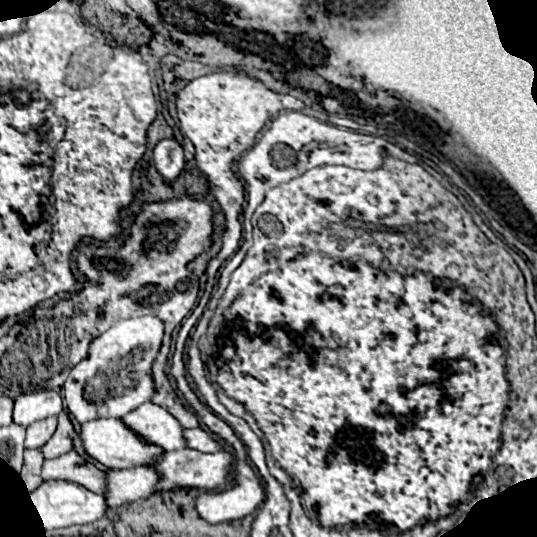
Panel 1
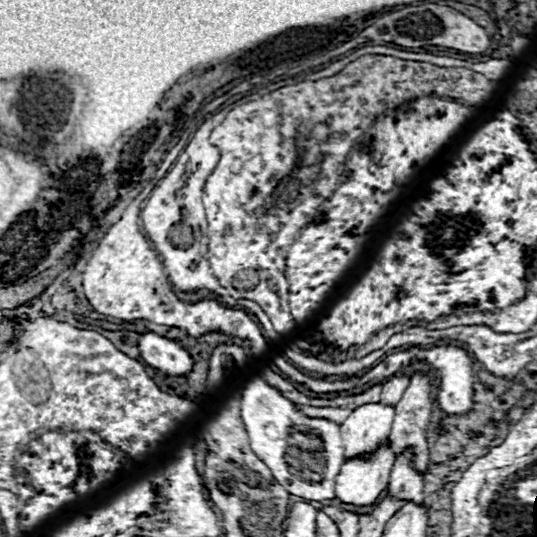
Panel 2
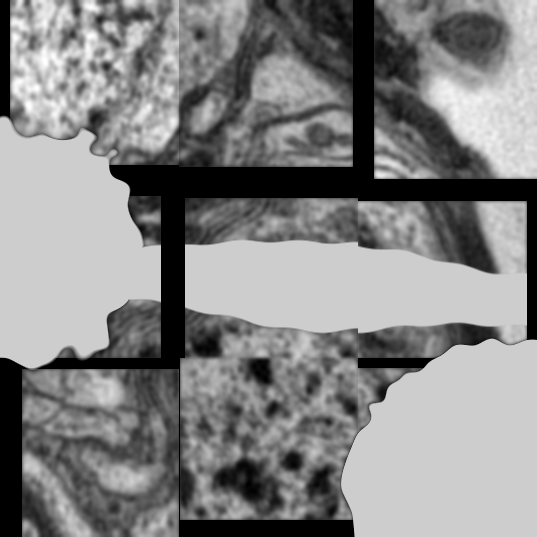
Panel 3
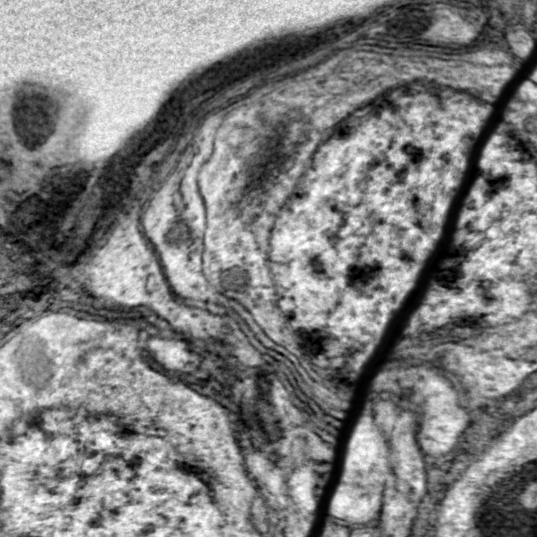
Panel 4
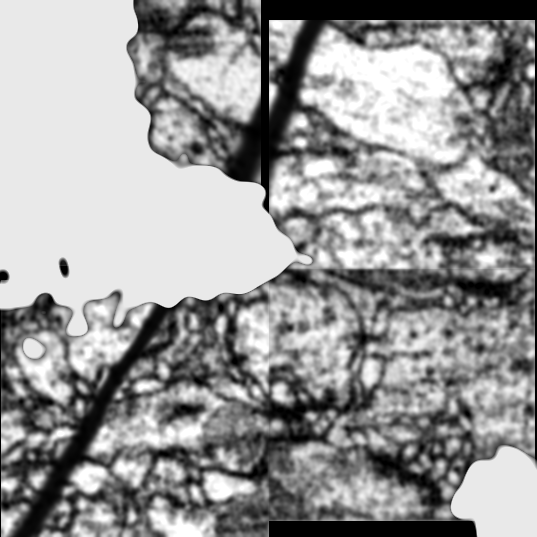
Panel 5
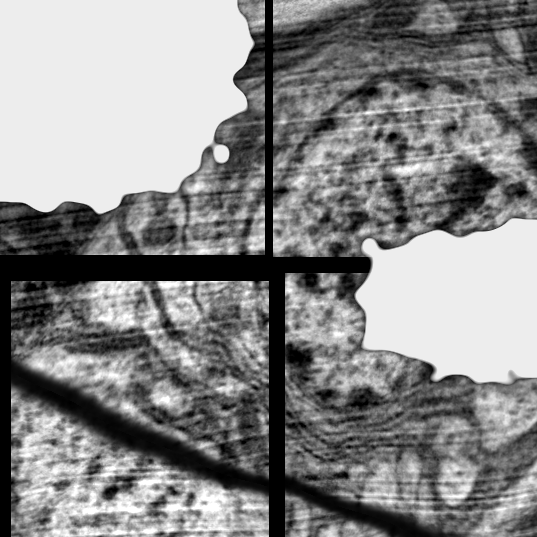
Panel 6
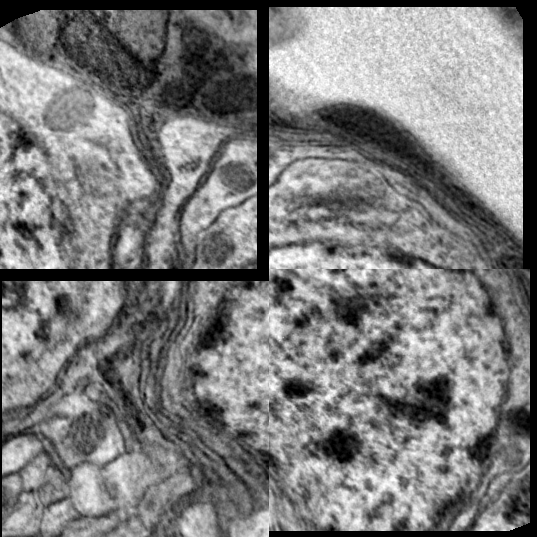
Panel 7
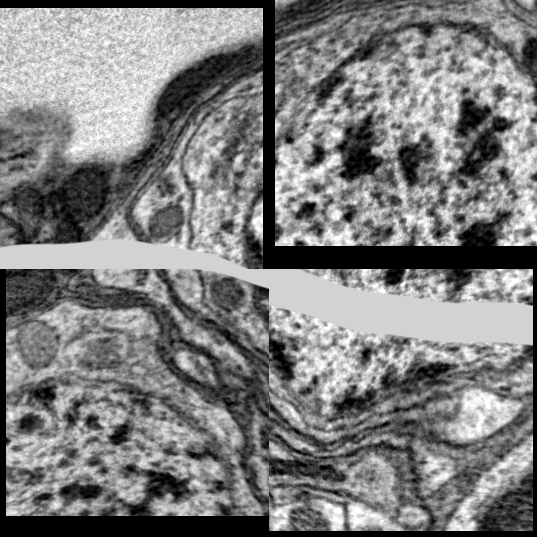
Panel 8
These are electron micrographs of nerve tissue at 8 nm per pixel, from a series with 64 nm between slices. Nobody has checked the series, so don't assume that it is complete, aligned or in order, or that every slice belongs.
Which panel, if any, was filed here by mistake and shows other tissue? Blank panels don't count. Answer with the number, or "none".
5

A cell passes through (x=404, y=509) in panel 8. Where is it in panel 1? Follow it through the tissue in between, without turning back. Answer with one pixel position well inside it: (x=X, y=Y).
(x=197, y=439)

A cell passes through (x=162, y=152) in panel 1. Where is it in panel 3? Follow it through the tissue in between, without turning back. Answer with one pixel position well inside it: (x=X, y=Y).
(x=205, y=116)

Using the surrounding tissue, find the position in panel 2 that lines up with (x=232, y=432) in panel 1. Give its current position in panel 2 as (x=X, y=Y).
(x=395, y=348)

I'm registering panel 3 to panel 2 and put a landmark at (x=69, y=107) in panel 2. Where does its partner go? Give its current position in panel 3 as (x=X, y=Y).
(x=476, y=67)

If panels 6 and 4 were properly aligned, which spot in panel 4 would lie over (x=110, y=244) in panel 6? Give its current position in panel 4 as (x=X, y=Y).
(x=131, y=248)

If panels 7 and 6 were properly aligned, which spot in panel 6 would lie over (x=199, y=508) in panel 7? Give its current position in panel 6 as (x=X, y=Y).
(x=439, y=474)

